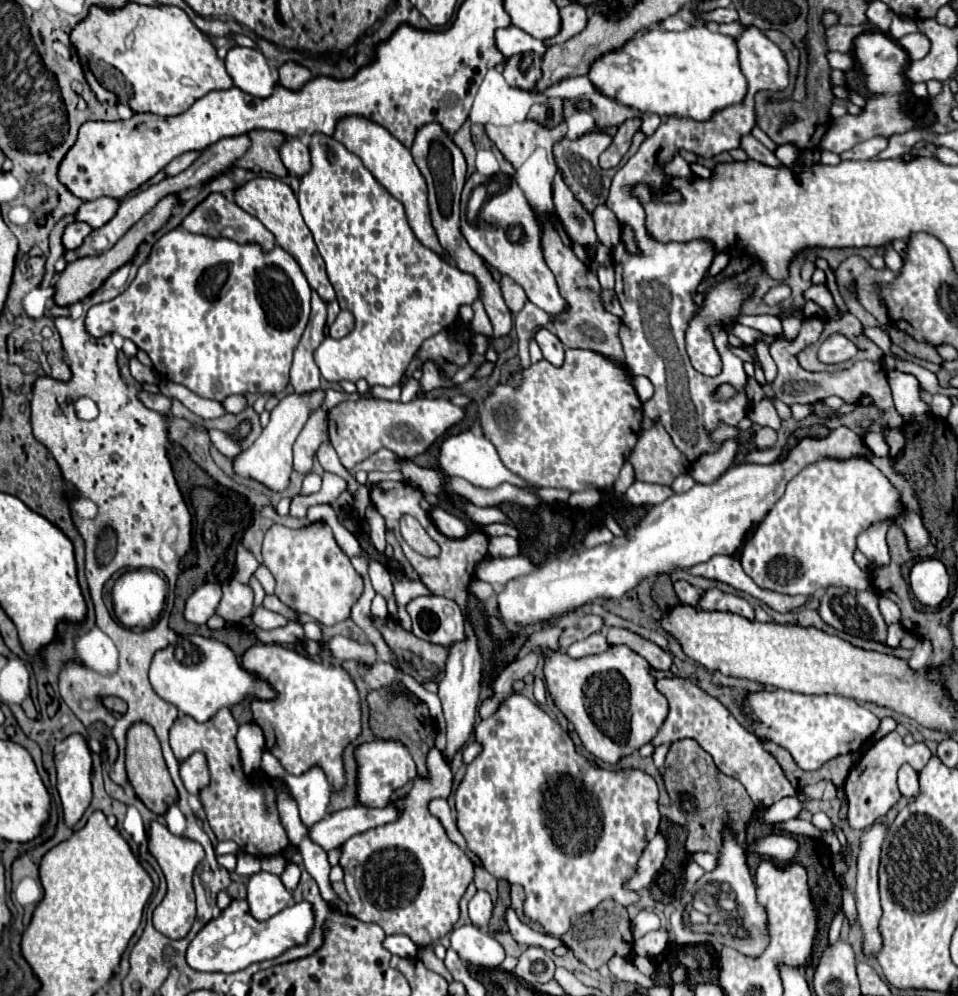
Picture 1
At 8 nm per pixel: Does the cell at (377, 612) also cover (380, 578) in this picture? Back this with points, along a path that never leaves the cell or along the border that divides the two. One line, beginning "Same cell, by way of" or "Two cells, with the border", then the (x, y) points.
Two cells, with the border (376, 594), (381, 594), (382, 596), (384, 596), (384, 598), (386, 598), (389, 615)

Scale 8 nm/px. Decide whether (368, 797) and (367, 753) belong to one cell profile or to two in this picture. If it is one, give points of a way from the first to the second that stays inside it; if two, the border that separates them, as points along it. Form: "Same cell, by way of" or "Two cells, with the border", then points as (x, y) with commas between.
Same cell, by way of (365, 774)

